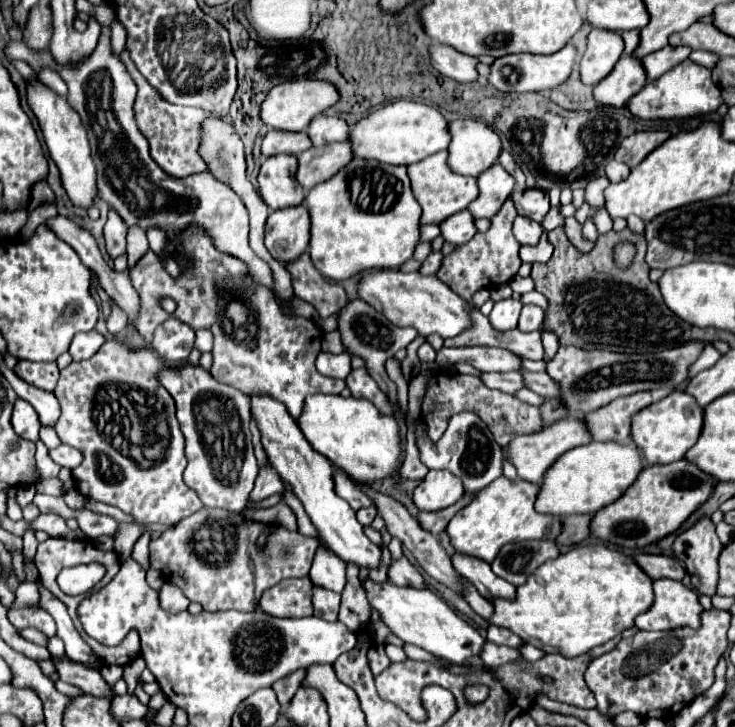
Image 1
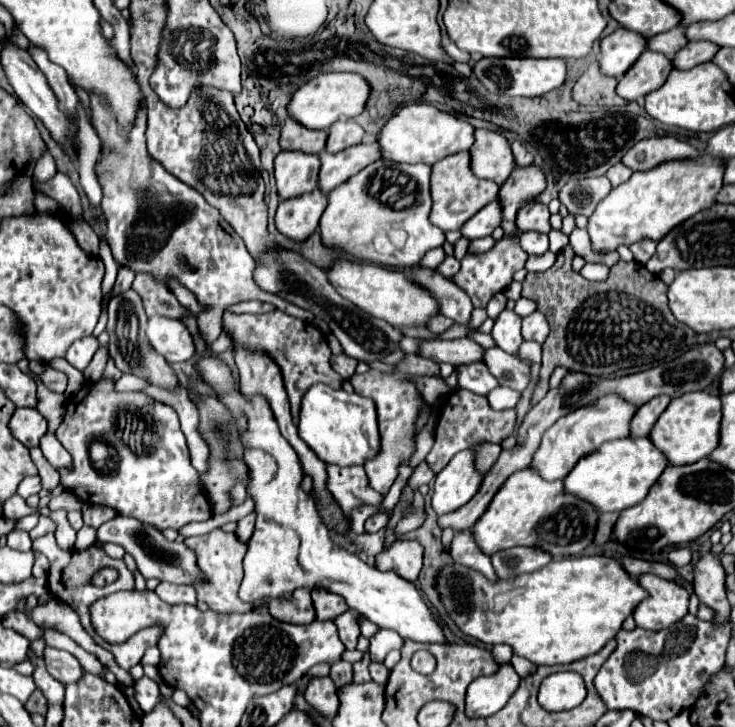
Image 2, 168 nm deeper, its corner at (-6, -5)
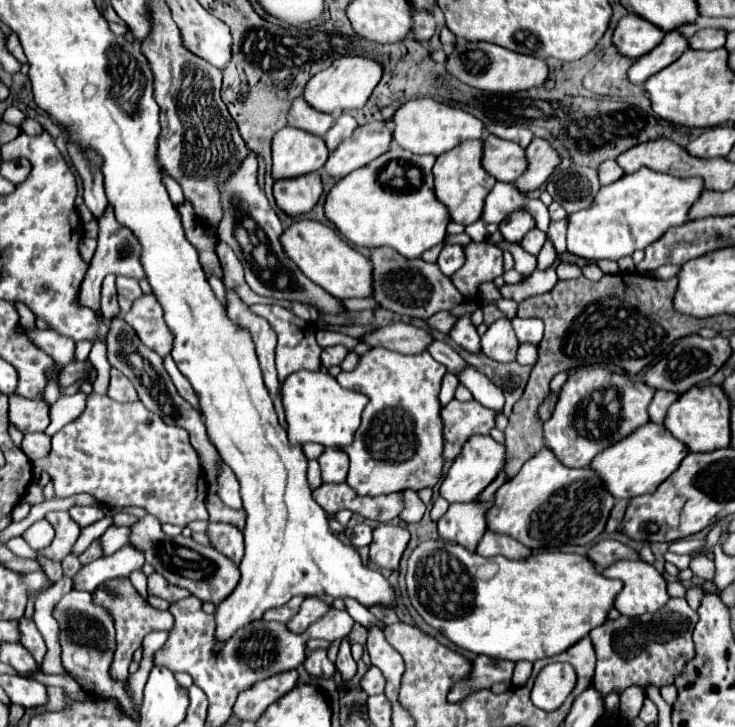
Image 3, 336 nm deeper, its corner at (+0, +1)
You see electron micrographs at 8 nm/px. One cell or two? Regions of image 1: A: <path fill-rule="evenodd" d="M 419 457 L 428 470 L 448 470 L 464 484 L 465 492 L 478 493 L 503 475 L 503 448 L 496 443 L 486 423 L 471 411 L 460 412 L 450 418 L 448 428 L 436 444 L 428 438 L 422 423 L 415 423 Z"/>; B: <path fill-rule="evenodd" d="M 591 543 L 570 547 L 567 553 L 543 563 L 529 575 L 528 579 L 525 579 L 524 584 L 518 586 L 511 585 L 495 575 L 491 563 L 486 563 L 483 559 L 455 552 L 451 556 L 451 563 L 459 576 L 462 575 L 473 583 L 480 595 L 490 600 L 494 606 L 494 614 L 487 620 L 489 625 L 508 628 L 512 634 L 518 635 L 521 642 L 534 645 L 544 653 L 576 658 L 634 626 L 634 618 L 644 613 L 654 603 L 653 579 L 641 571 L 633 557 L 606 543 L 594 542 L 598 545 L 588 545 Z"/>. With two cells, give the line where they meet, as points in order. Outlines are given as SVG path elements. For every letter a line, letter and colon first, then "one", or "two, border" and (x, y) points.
A: one
B: two, border (516, 586), (512, 599), (493, 597), (490, 600)

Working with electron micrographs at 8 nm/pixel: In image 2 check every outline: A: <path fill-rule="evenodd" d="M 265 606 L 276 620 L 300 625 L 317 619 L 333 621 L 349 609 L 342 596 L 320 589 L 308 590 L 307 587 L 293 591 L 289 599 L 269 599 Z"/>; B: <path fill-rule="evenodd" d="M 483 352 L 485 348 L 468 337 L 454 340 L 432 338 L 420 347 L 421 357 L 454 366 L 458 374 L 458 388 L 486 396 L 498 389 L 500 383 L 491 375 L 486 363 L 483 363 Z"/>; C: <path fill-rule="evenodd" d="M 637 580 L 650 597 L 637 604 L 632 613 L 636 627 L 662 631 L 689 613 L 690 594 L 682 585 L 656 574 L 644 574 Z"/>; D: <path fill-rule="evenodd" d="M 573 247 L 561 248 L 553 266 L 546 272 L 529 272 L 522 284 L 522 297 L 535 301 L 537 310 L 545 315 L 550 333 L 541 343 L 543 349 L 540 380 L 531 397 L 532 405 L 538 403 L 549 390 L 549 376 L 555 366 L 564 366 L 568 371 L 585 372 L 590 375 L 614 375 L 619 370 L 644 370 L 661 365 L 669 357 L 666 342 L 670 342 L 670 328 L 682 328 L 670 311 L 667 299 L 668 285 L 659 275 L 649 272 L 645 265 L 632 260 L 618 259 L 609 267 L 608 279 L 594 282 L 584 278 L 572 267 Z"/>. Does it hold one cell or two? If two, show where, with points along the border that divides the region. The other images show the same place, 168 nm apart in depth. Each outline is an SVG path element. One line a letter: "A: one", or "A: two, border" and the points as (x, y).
A: two, border (311, 590), (310, 596), (316, 619)
B: two, border (482, 362), (475, 361), (461, 364), (455, 369)
C: one
D: one

